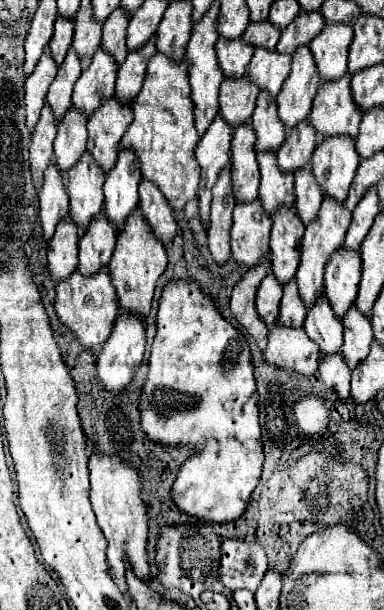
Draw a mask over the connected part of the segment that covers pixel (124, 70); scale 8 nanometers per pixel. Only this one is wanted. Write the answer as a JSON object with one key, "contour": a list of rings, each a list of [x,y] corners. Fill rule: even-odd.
{"contour":[[[155,38],[149,40],[149,44],[141,52],[129,52],[129,56],[125,58],[125,62],[121,64],[121,68],[117,72],[115,98],[119,102],[123,100],[123,104],[125,104],[137,96],[137,92],[141,90],[141,84],[145,80],[147,64],[155,52],[157,52],[155,50]]]}

